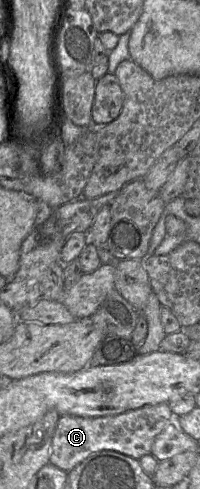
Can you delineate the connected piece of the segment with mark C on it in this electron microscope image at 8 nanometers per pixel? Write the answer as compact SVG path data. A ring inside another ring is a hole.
M169 403L144 405L118 415L102 417L60 416L52 439L49 462L69 472L93 453L114 450L139 460L150 454L155 437L170 423L174 414Z

